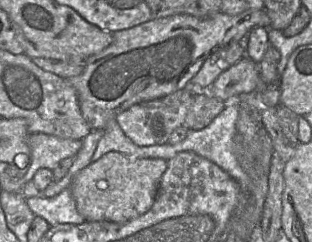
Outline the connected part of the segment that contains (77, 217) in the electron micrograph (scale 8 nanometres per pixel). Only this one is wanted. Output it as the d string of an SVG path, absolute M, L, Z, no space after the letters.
M70 187L51 198L39 195L28 198L26 201L35 216L44 218L50 226L60 224L80 225L86 221L76 209Z

